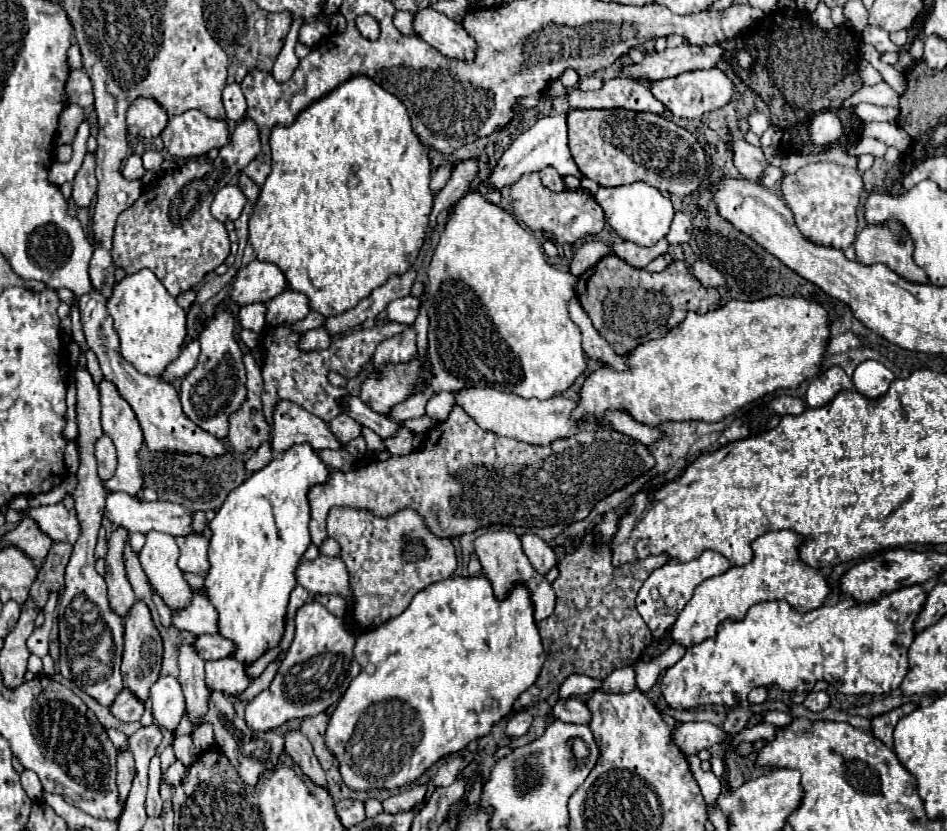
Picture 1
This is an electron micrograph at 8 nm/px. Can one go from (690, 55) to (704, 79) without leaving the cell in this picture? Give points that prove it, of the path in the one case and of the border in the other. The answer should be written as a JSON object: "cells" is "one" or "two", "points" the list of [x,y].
{"cells":"two","points":[[651,82],[665,80],[666,78],[673,78],[674,76],[678,76],[678,74],[683,74],[689,71],[711,70],[712,68],[715,68]]}

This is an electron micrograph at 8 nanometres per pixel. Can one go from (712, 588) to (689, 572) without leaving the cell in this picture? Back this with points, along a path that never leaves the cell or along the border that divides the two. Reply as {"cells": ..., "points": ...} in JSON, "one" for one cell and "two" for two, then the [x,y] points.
{"cells":"two","points":[[668,634],[669,629],[676,622],[676,618],[684,610],[684,606],[692,599],[695,589],[704,580],[724,574],[731,566]]}

